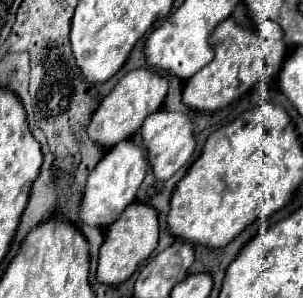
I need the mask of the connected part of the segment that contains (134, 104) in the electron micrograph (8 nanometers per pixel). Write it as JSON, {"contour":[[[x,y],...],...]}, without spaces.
{"contour":[[[147,69],[129,71],[125,77],[119,79],[119,83],[113,87],[113,91],[101,101],[99,109],[93,113],[91,123],[89,123],[89,137],[105,149],[131,137],[143,125],[143,121],[149,113],[155,113],[161,109],[167,89],[169,89],[169,83],[163,75],[157,75]]]}

